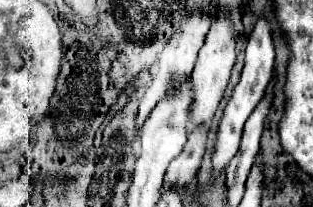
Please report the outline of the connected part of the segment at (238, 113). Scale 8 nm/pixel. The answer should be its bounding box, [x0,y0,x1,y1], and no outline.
[211,18,275,176]

